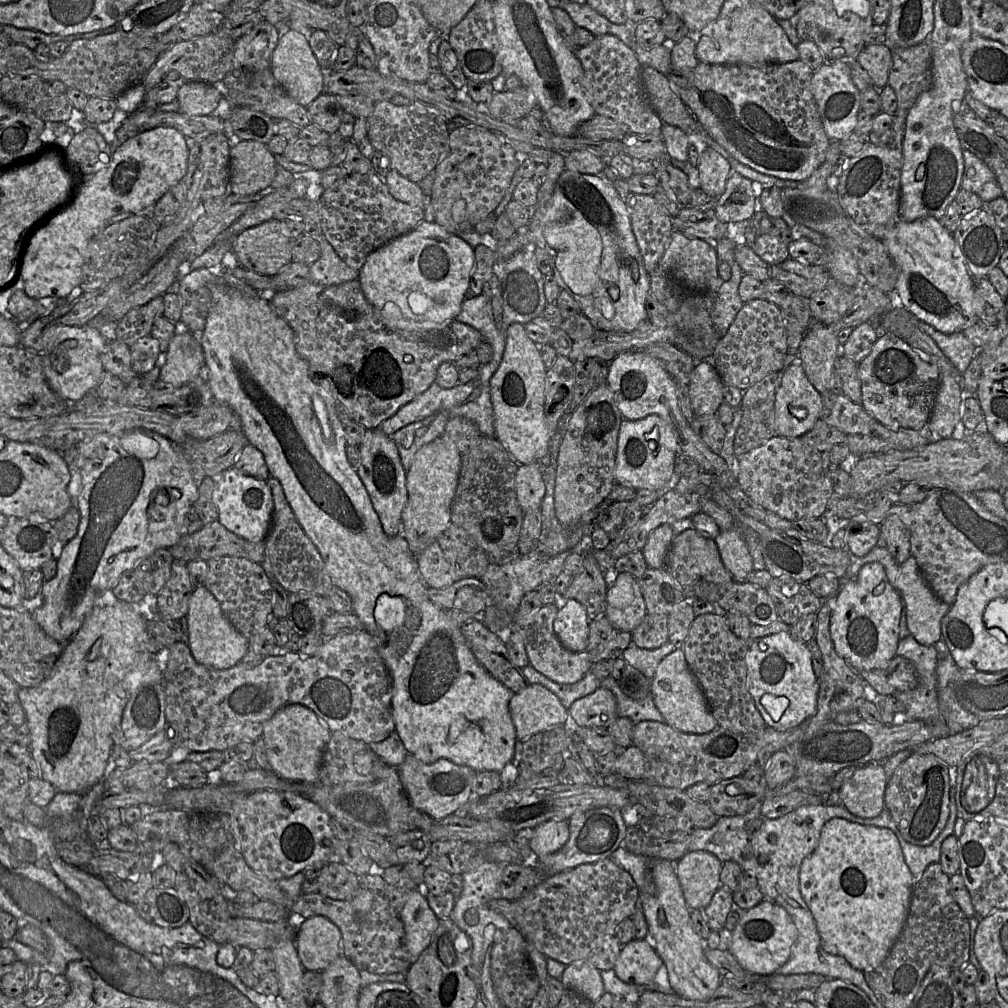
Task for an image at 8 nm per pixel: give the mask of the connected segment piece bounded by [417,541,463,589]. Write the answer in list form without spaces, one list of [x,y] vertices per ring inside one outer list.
[[[437,541],[417,555],[417,565],[428,588],[443,589],[463,579],[446,560]]]

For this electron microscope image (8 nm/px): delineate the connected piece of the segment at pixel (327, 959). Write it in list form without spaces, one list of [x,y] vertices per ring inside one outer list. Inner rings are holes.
[[[322,915],[300,919],[295,945],[305,971],[323,971],[342,954],[341,931]]]

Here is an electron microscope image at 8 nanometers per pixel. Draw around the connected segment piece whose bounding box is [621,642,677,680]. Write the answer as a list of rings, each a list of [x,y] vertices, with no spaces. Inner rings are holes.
[[[667,642],[656,649],[644,649],[631,643],[621,656],[651,680],[656,673],[659,663],[675,649],[677,648],[671,642]]]

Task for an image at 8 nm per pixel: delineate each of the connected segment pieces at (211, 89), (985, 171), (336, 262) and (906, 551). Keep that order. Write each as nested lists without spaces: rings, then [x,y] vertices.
[[[187,81],[178,90],[179,112],[191,116],[211,115],[221,98],[220,85]]]
[[[963,149],[964,176],[961,189],[977,194],[984,203],[1002,197],[1002,189],[993,171],[970,151]]]
[[[321,237],[319,244],[321,247],[321,255],[309,266],[310,282],[324,286],[332,286],[359,278],[359,271],[350,268],[342,261],[324,237]]]
[[[889,515],[879,524],[881,536],[894,561],[901,565],[910,556],[909,531],[898,516]]]

